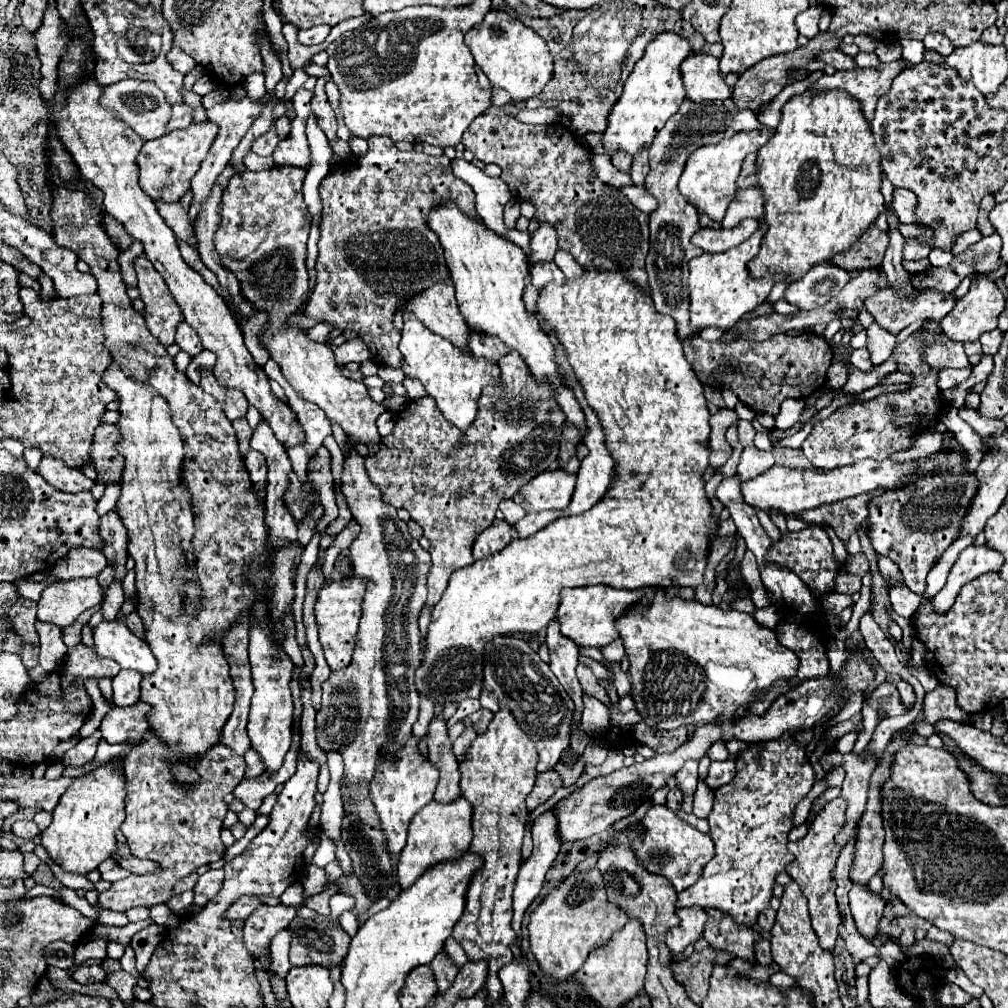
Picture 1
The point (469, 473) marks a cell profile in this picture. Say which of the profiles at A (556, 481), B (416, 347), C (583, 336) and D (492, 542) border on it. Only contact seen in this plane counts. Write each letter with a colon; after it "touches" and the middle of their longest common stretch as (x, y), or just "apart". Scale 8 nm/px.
A: touches (527, 481)
B: touches (484, 388)
C: touches (448, 581)
D: touches (477, 537)

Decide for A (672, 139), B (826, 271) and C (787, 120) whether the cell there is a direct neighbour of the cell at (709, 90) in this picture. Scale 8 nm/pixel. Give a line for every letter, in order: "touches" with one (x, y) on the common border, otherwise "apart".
A: touches (694, 100)
B: apart
C: apart

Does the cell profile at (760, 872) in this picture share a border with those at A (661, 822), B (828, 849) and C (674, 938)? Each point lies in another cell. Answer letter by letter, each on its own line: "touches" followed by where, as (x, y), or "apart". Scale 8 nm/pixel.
A: touches (704, 866)
B: touches (791, 854)
C: touches (692, 906)

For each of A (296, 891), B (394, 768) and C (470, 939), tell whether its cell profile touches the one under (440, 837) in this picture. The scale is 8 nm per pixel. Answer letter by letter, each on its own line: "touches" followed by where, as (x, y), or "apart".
A: apart
B: touches (411, 821)
C: touches (471, 820)

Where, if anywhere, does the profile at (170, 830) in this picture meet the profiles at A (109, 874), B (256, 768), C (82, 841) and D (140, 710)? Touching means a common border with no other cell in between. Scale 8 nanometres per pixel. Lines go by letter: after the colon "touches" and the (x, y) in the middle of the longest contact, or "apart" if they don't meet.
A: touches (121, 879)
B: touches (245, 766)
C: touches (124, 798)
D: touches (144, 738)

